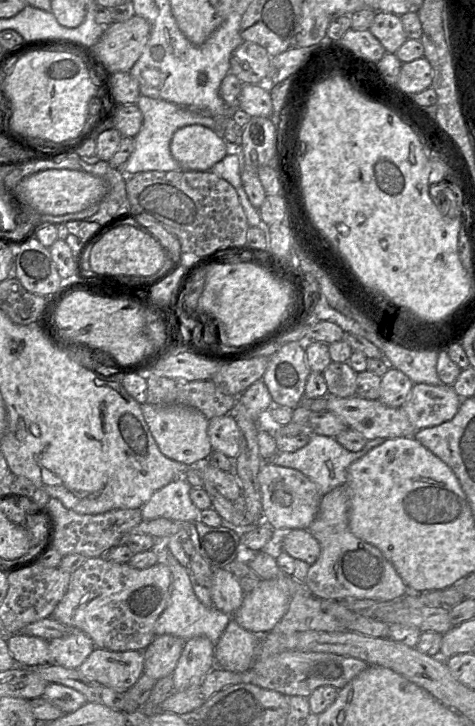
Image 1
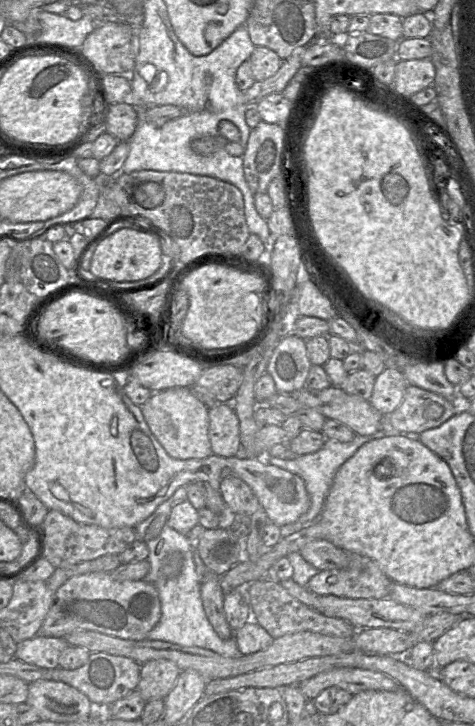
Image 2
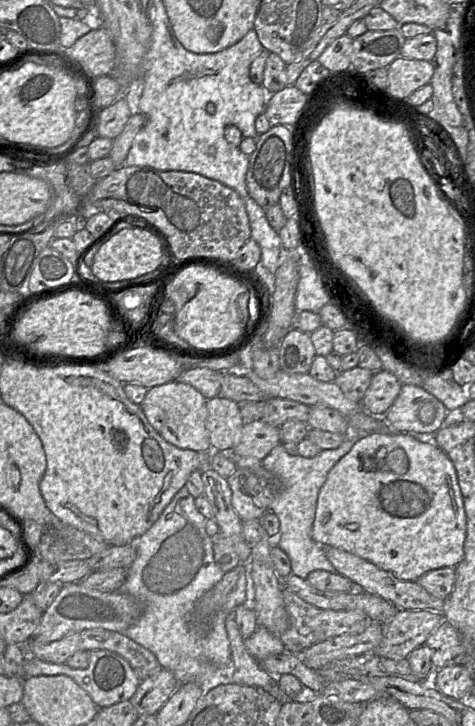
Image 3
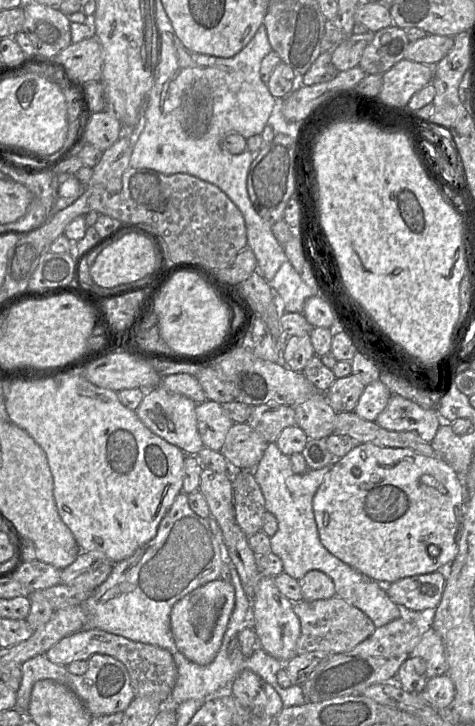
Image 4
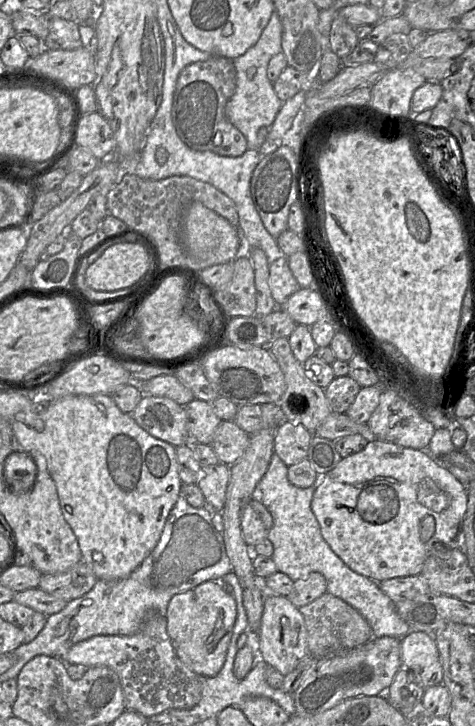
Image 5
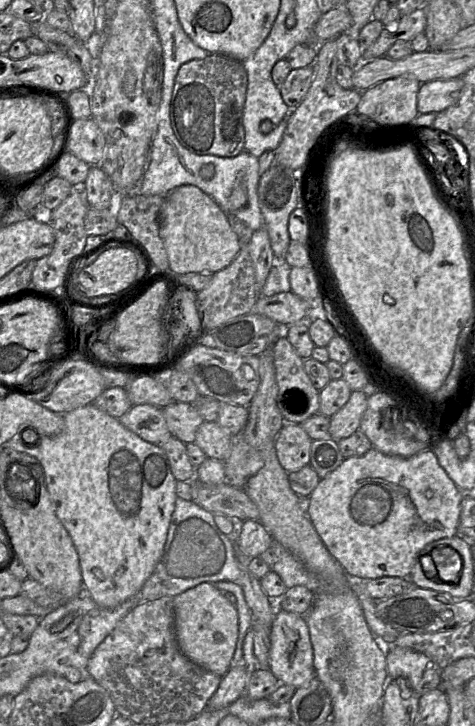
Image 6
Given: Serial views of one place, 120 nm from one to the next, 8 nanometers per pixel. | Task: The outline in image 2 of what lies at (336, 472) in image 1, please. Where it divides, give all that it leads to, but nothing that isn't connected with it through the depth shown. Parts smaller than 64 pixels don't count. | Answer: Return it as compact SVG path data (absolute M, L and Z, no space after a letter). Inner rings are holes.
M384 425L383 428L372 435L355 435L354 439L348 443L342 443L333 439L326 439L320 450L311 454L297 456L293 460L285 460L269 455L264 456L264 459L270 464L300 476L305 482L305 487L310 498L310 507L305 514L303 514L295 523L280 527L281 538L296 533L315 522L323 509L325 498L331 488L334 476L338 469L349 458L351 458L362 445L370 441L383 438L389 433L390 431L387 425Z

